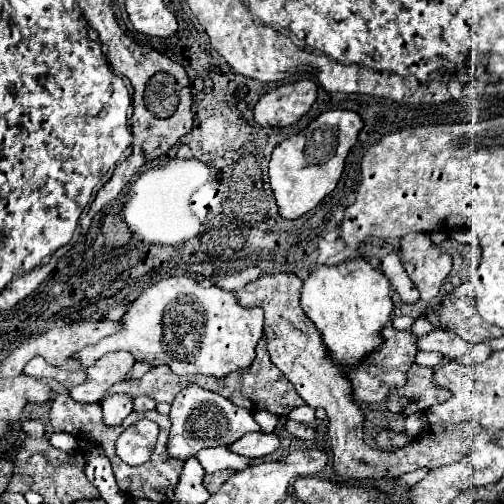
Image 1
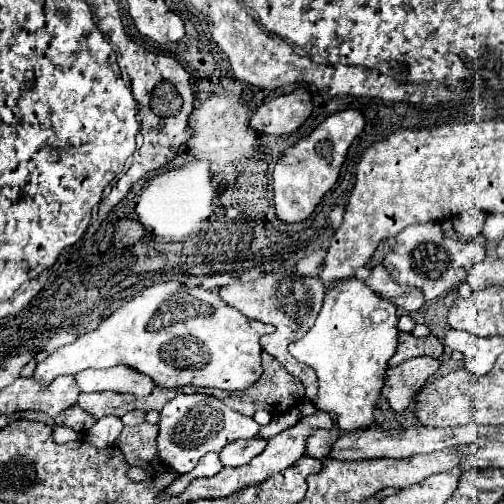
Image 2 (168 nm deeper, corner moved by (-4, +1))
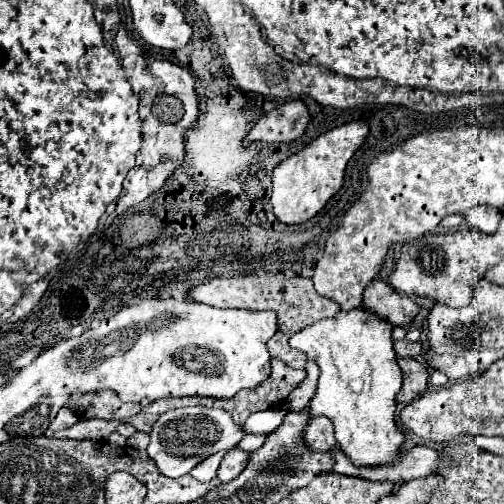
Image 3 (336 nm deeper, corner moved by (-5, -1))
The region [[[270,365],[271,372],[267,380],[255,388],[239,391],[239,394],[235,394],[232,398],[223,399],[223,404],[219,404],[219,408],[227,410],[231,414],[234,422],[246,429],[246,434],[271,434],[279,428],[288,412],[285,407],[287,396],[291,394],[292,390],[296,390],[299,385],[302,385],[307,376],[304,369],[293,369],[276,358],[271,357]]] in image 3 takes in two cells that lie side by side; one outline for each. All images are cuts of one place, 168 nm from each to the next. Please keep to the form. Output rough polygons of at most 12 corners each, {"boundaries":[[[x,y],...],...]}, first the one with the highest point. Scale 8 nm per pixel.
{"boundaries":[[[272,358],[269,378],[223,399],[241,427],[254,412],[285,406],[307,374]],[[285,406],[254,412],[246,434],[271,434],[281,426]]]}

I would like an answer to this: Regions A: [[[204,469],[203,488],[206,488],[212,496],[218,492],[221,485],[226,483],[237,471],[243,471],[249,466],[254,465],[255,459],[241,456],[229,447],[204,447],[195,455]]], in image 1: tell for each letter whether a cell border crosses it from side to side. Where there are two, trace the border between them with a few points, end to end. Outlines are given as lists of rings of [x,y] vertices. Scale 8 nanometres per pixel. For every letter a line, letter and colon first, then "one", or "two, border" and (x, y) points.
A: two, border (237, 470), (229, 467), (213, 472), (204, 472)

